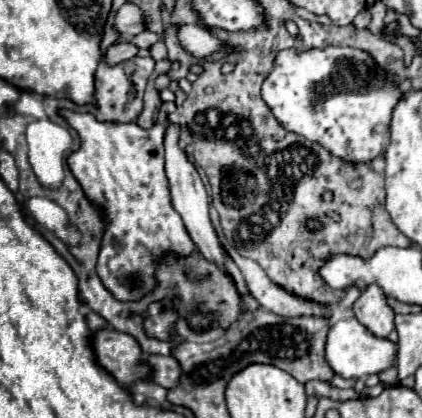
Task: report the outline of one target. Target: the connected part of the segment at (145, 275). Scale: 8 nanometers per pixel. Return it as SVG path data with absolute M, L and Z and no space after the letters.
M61 108L59 116L63 116L67 124L79 136L79 148L71 152L67 158L69 170L79 180L85 194L95 204L105 208L107 230L103 236L103 246L101 246L99 262L97 262L99 278L113 292L115 298L139 300L145 292L149 292L155 286L153 260L157 256L163 256L167 250L175 250L179 254L189 254L191 250L195 250L195 244L183 226L183 220L171 206L171 198L169 198L169 184L167 184L167 176L163 168L165 164L165 150L163 150L165 126L155 124L153 128L143 130L133 122L101 122L89 112L79 114L67 108Z

